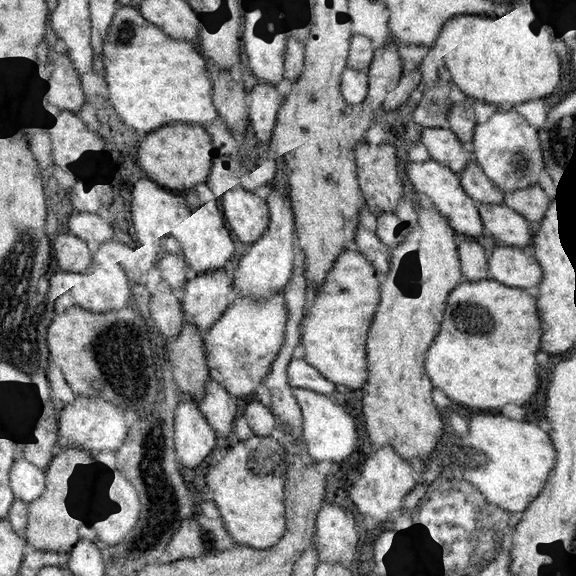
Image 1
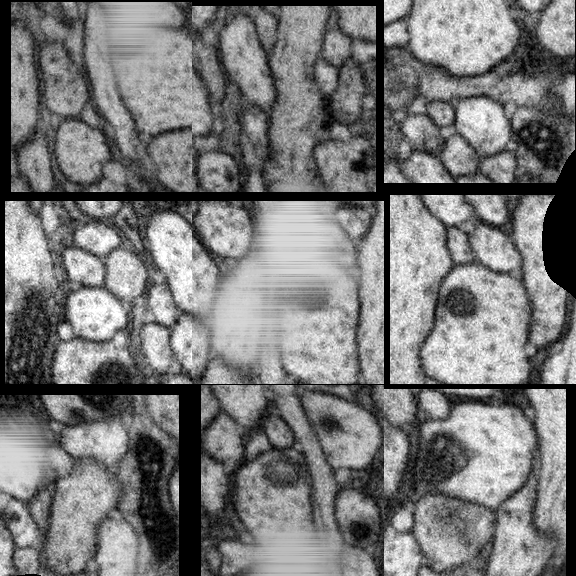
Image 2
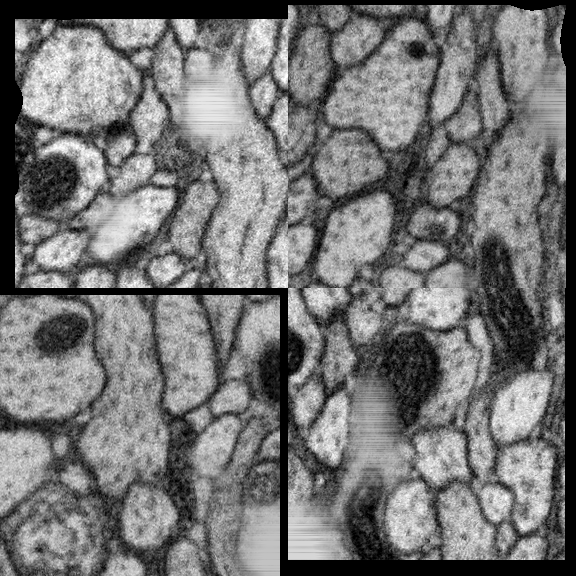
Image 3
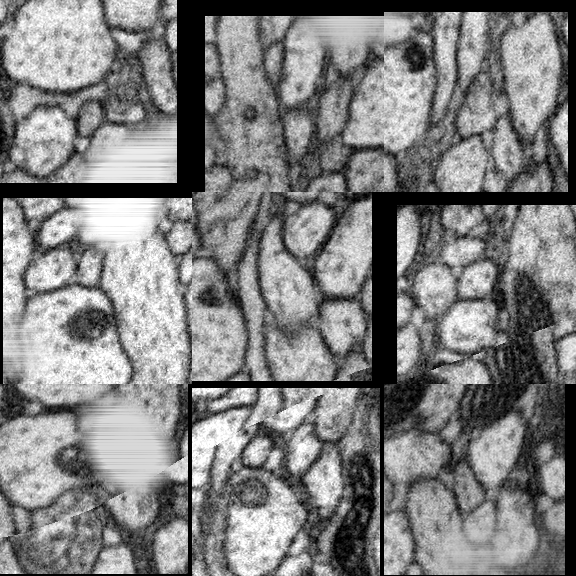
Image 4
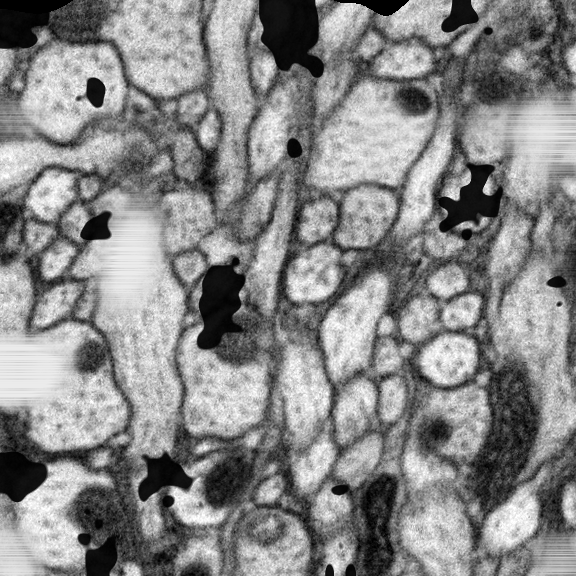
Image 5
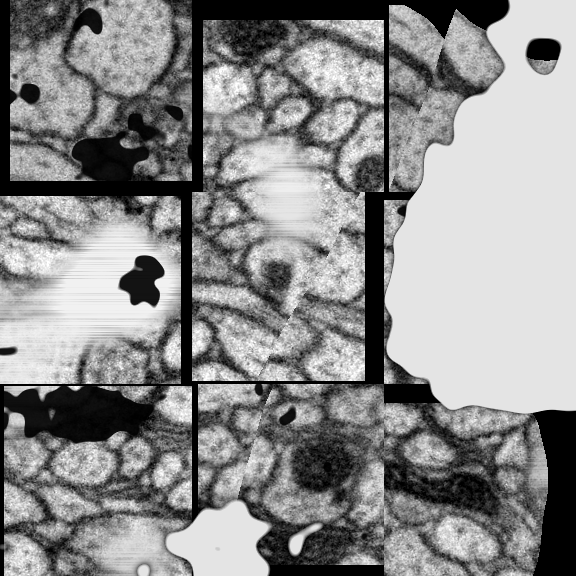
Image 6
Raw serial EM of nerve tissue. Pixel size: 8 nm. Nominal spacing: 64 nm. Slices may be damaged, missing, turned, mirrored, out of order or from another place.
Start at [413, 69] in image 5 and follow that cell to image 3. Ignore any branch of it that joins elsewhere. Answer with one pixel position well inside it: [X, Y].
[359, 37]

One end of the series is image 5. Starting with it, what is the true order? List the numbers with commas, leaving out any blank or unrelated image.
5, 2, 6, 4, 1, 3

